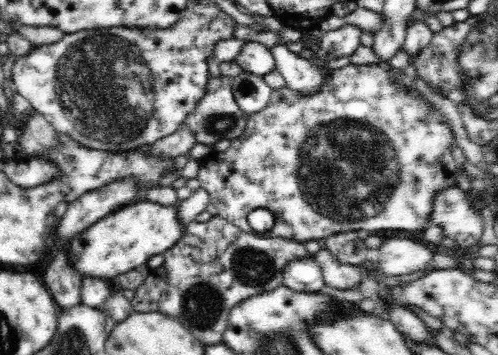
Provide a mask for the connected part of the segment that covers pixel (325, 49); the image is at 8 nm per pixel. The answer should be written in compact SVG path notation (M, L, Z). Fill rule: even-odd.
M345 26L341 30L323 32L321 44L317 50L313 50L315 58L321 62L337 60L337 58L351 58L355 50L361 46L361 30L357 26Z

